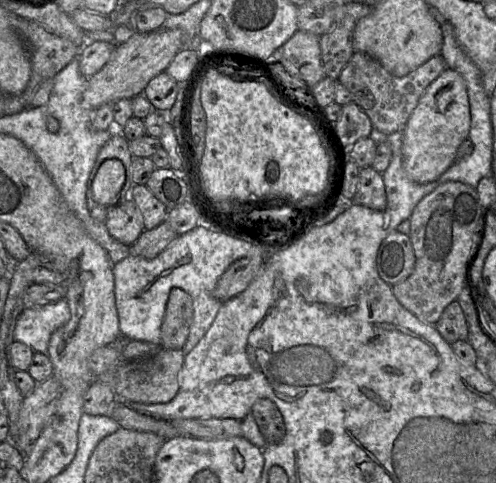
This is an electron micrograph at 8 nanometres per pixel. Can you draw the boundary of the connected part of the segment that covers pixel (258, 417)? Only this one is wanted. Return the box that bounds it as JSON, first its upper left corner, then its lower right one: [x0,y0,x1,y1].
[251,399,286,443]

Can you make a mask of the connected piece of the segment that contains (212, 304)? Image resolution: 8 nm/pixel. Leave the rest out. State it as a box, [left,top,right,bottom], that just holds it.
[181,289,223,355]

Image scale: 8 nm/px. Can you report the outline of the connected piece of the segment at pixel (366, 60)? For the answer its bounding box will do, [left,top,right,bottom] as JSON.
[337,51,448,134]

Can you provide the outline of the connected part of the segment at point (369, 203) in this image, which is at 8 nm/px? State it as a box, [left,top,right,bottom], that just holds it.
[352,166,387,211]

